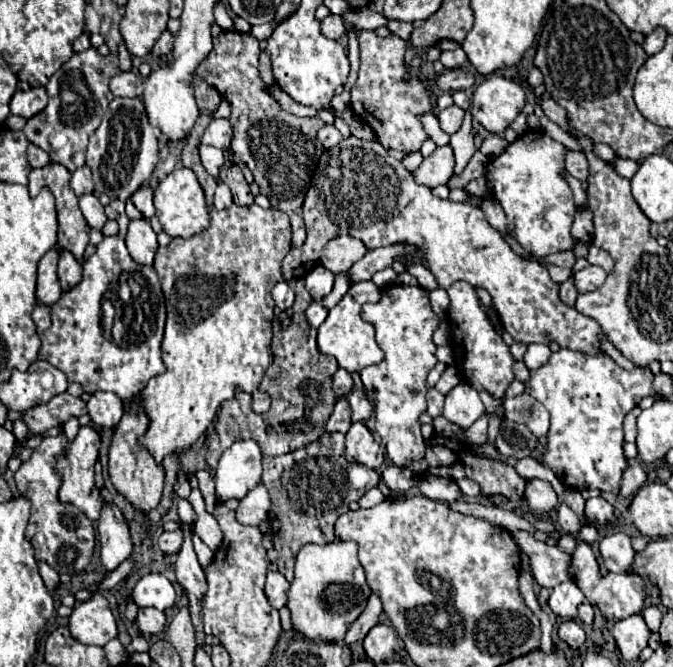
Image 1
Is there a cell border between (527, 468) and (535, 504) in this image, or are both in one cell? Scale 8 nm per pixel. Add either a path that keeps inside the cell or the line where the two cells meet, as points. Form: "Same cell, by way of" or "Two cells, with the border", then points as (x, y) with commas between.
Two cells, with the border (527, 481), (529, 481), (529, 479), (536, 478), (544, 479), (545, 481), (550, 481), (560, 498)

